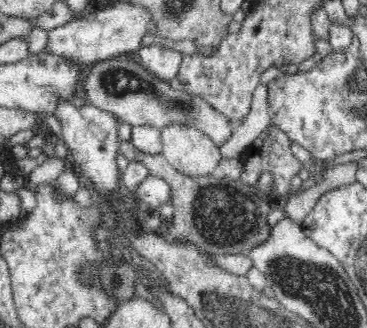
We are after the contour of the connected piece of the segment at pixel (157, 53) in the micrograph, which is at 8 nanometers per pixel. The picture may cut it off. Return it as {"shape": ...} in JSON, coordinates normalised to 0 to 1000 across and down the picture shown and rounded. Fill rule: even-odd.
{"shape":[[[414,134],[381,143],[368,180],[436,244],[466,247],[485,226],[499,168],[488,155]]]}

